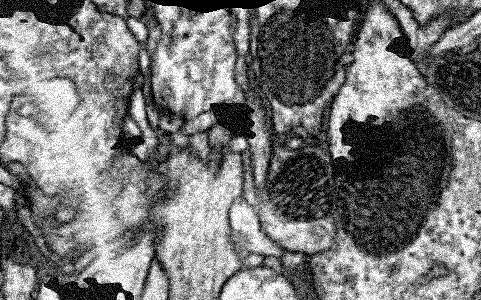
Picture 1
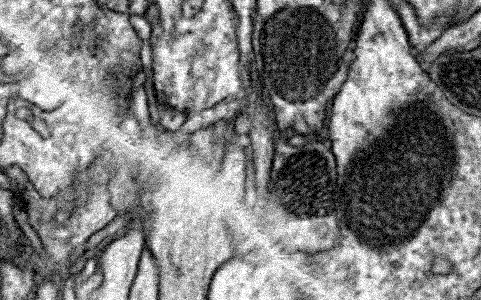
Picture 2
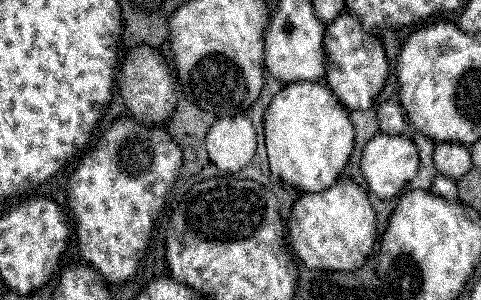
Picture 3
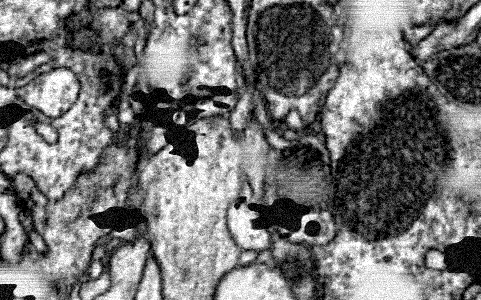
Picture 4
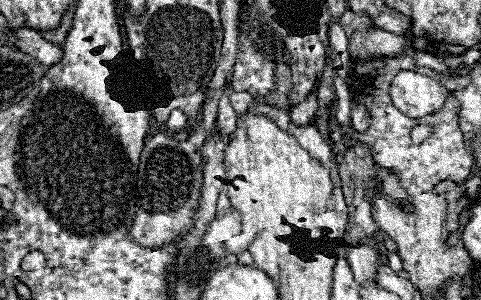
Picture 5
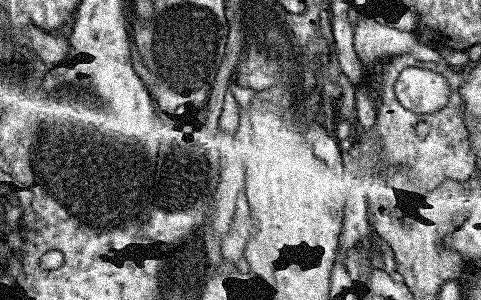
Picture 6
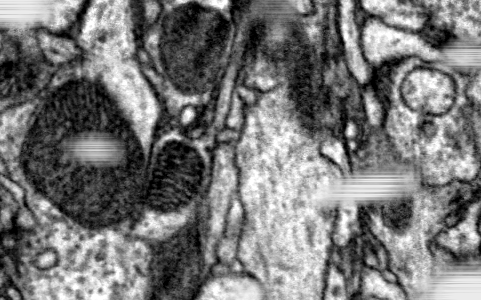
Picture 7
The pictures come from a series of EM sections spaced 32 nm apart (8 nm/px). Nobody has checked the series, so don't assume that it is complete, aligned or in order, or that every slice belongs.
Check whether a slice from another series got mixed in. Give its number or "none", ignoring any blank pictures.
3

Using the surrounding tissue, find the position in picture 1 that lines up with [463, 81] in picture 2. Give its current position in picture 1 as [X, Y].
[460, 84]

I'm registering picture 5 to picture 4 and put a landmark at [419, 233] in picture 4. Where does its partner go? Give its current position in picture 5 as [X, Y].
[50, 236]

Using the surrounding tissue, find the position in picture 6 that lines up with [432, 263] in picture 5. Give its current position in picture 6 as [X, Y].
[428, 267]

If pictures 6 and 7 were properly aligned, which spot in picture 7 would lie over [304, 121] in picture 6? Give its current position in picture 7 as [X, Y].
[311, 122]

